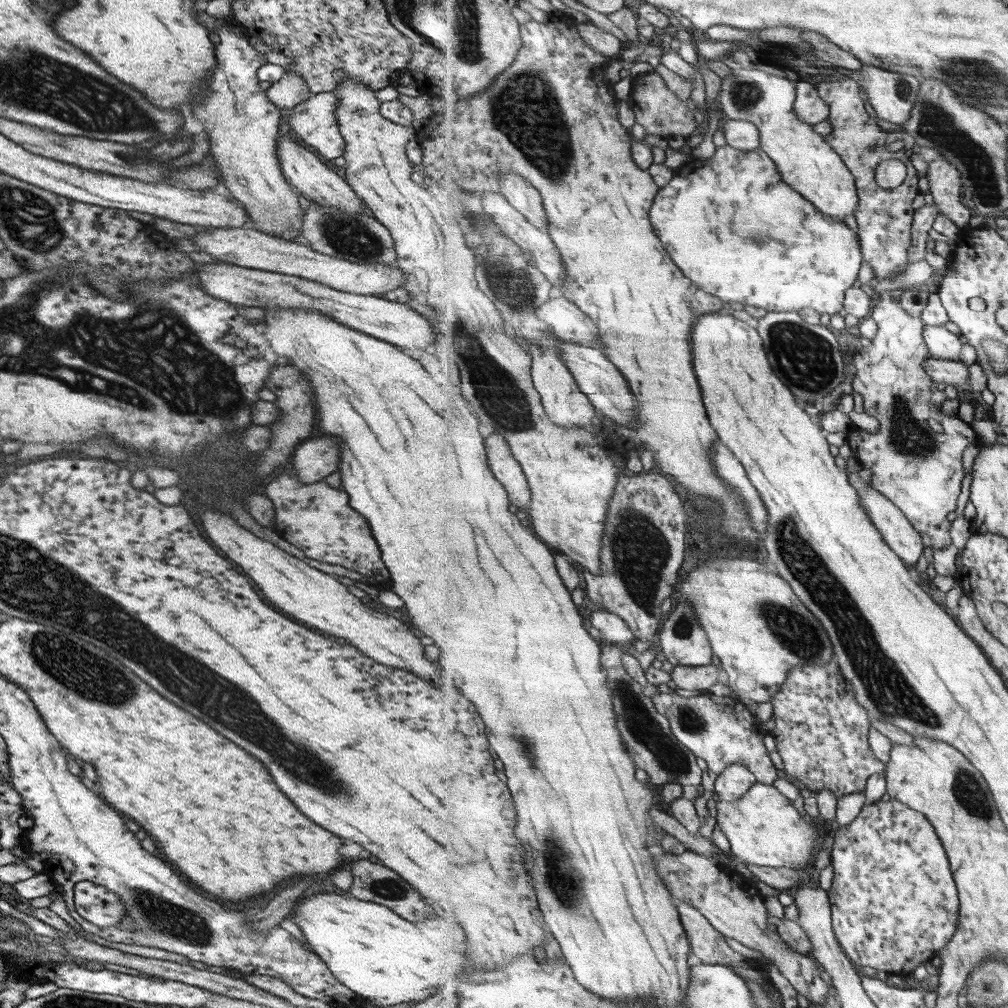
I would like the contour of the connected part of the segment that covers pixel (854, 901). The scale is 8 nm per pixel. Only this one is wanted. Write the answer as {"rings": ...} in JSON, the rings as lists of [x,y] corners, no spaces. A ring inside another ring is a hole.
{"rings":[[[893,798],[866,805],[853,822],[836,831],[830,854],[834,881],[827,892],[833,908],[834,931],[858,968],[870,966],[888,975],[907,975],[943,950],[958,932],[962,904],[958,884],[943,841],[924,812]]]}

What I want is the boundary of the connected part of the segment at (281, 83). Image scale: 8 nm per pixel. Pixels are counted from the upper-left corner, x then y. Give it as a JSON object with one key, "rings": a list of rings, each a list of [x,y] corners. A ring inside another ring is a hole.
{"rings":[[[286,71],[281,79],[271,83],[265,94],[267,100],[270,100],[277,109],[291,111],[311,93],[301,77]]]}

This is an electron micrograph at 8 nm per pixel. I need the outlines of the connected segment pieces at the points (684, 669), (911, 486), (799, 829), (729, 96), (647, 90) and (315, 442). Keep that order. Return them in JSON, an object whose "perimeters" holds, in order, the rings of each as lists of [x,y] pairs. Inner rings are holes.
{"perimeters":[[[[709,664],[703,667],[674,666],[671,680],[676,688],[705,691],[719,682],[725,682],[727,674],[723,666]]],[[[890,291],[881,293],[878,303],[872,307],[871,316],[877,321],[877,336],[871,341],[865,353],[852,359],[857,367],[852,378],[852,388],[862,396],[864,412],[878,420],[879,429],[876,434],[871,434],[854,426],[853,434],[847,434],[847,445],[861,466],[872,471],[869,482],[886,494],[905,513],[919,533],[927,534],[935,548],[943,549],[952,544],[949,532],[951,522],[947,520],[947,516],[951,512],[956,512],[959,494],[963,488],[966,475],[963,468],[963,454],[967,446],[982,442],[971,422],[963,422],[957,415],[942,409],[947,396],[944,391],[937,388],[937,383],[924,369],[924,362],[931,355],[923,334],[925,321],[909,314],[899,303],[899,298],[895,300],[893,292]],[[929,418],[941,422],[945,432],[935,433],[927,422]]],[[[758,782],[739,801],[727,802],[720,797],[712,804],[714,818],[731,844],[731,852],[748,864],[757,864],[771,868],[805,868],[812,864],[819,826],[795,808],[774,784]]],[[[754,66],[751,69],[731,69],[731,74],[723,78],[721,83],[720,103],[721,110],[725,116],[732,120],[743,120],[751,122],[757,126],[762,134],[761,149],[776,162],[779,172],[782,172],[785,180],[794,190],[807,197],[821,212],[831,216],[851,216],[856,214],[860,203],[857,186],[855,186],[855,175],[845,164],[842,156],[835,152],[835,149],[826,141],[825,136],[817,134],[813,130],[813,125],[807,124],[799,117],[795,111],[798,90],[796,84],[789,82],[778,71],[774,71],[766,66]]],[[[659,74],[638,76],[635,80],[633,95],[629,104],[635,114],[637,124],[643,126],[647,133],[657,134],[664,138],[674,135],[686,138],[694,134],[697,130],[697,122],[695,122],[693,112],[687,108],[685,101],[679,100],[677,94],[667,88],[665,80]]],[[[333,437],[305,439],[293,454],[292,469],[303,484],[324,480],[340,461],[340,444]]]]}

